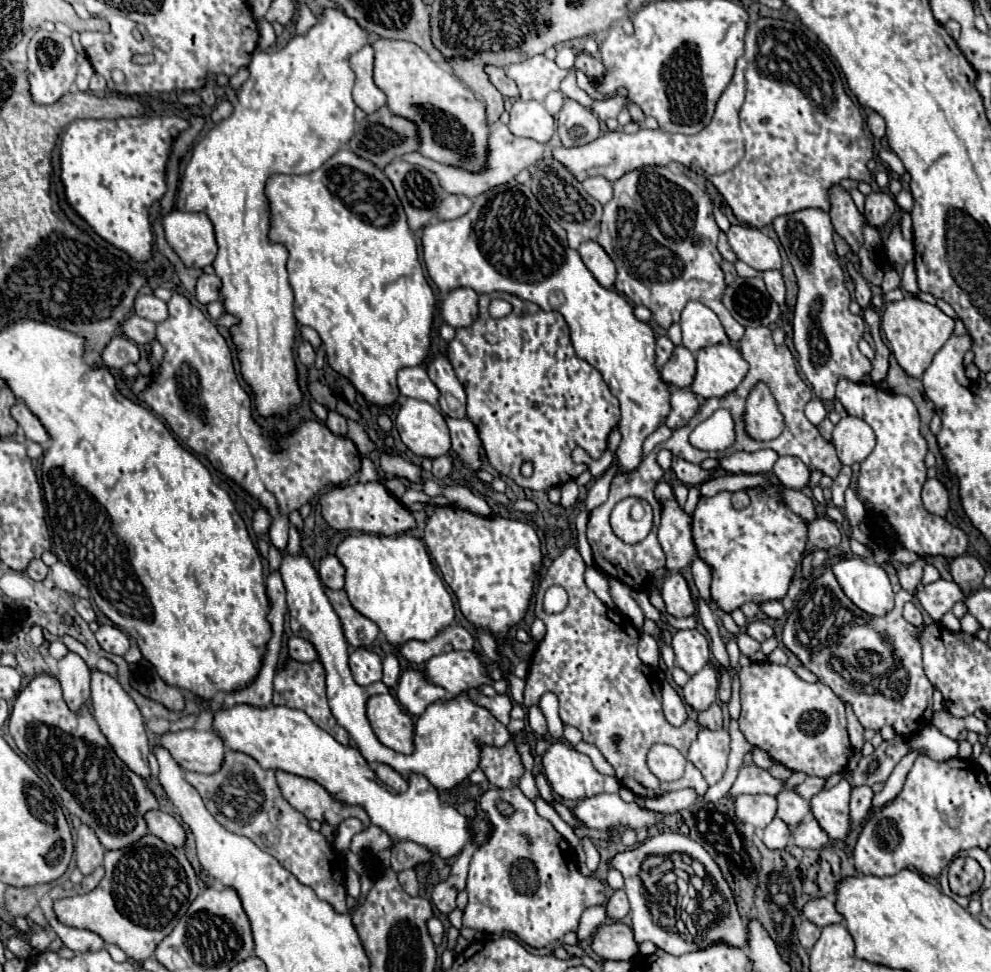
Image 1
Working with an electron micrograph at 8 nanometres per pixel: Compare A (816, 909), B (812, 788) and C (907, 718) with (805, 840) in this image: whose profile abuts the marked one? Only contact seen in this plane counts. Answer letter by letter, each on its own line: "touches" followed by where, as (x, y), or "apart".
A: apart
B: apart
C: apart

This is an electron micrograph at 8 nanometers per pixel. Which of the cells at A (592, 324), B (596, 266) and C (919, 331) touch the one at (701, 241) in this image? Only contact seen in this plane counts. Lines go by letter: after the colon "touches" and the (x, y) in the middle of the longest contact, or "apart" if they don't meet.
A: touches (623, 296)
B: touches (610, 259)
C: apart

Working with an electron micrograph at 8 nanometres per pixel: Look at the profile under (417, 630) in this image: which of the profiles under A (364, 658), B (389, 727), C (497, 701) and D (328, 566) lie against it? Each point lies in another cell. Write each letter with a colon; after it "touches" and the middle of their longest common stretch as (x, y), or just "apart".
A: apart
B: apart
C: apart
D: touches (343, 568)

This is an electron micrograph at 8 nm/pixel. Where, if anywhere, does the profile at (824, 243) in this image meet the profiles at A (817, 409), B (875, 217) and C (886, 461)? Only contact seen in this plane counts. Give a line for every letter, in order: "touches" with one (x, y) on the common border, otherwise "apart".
A: touches (820, 398)
B: apart
C: touches (848, 379)

